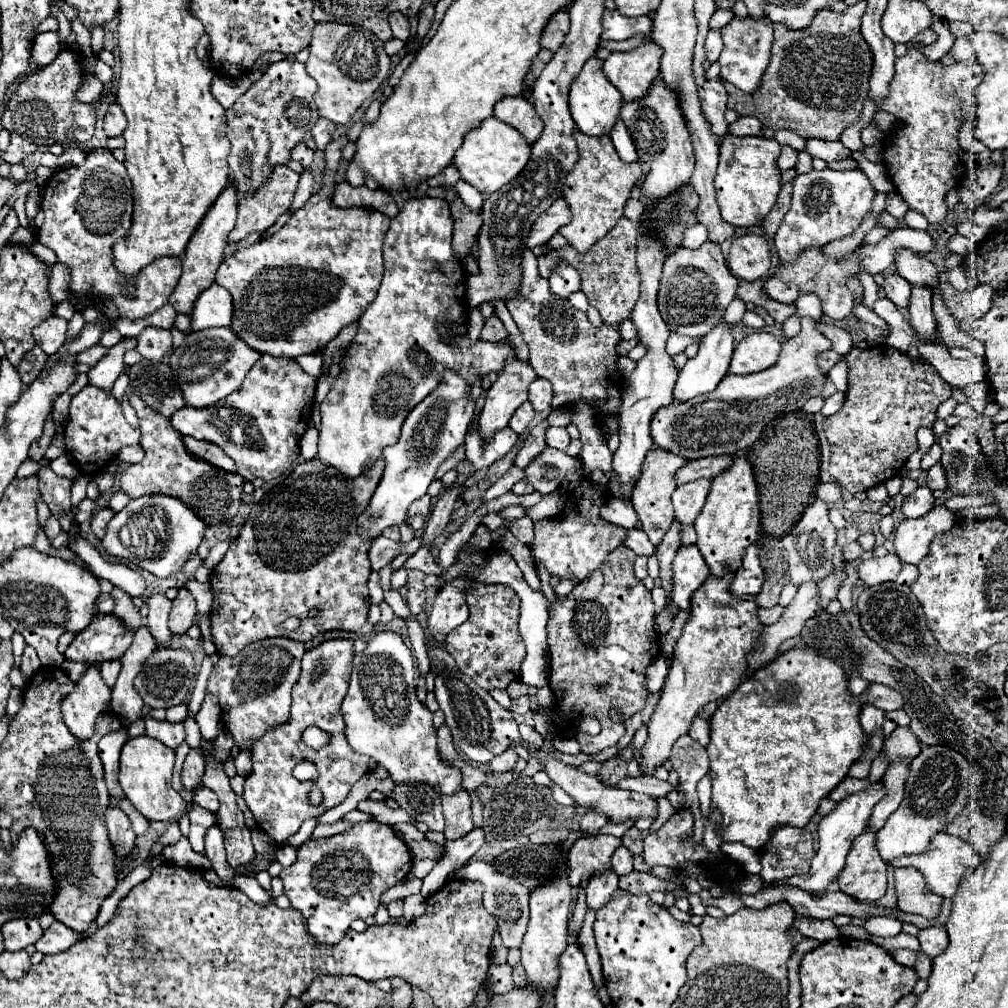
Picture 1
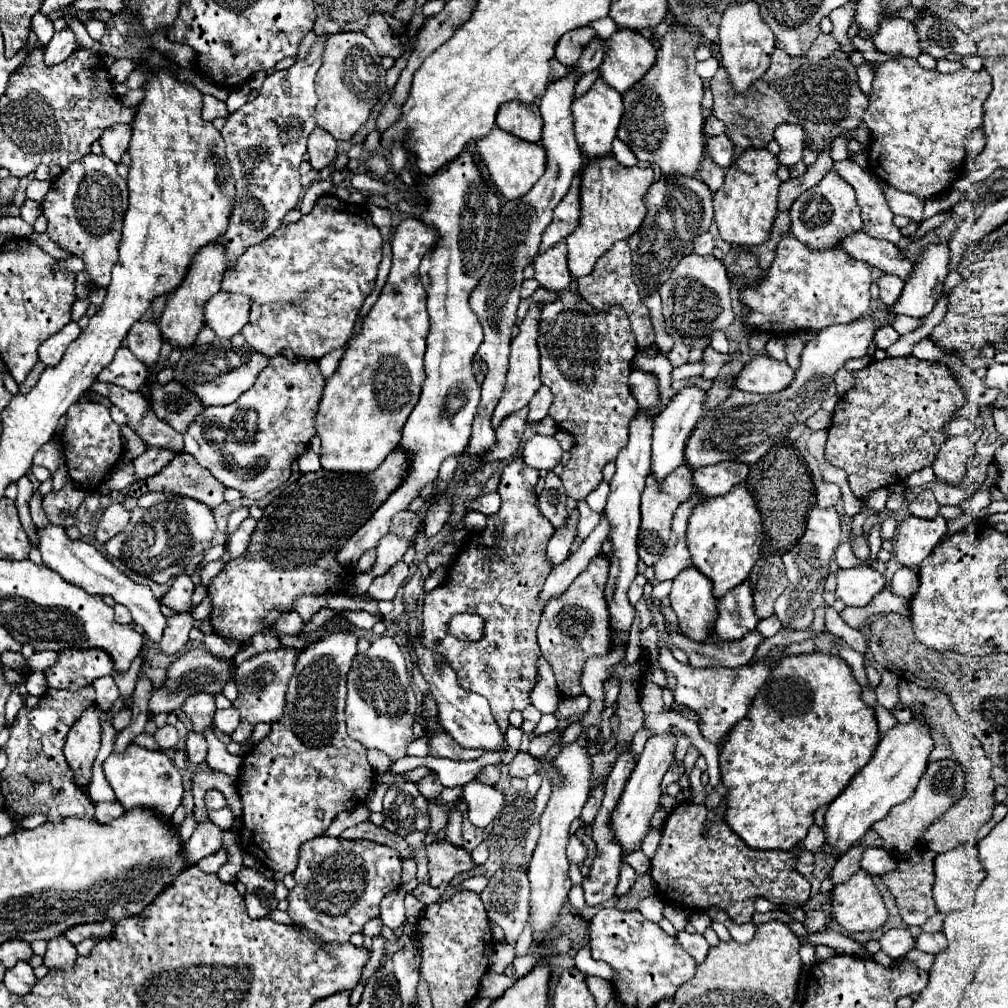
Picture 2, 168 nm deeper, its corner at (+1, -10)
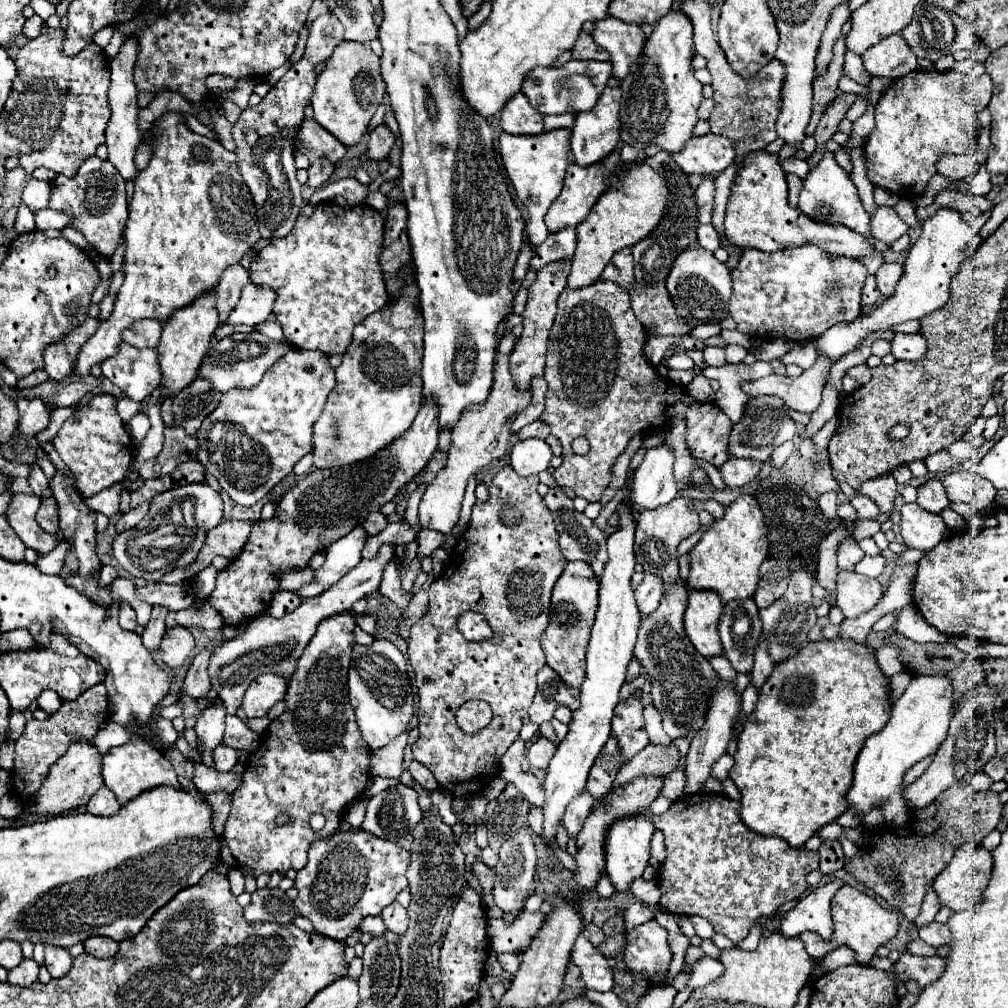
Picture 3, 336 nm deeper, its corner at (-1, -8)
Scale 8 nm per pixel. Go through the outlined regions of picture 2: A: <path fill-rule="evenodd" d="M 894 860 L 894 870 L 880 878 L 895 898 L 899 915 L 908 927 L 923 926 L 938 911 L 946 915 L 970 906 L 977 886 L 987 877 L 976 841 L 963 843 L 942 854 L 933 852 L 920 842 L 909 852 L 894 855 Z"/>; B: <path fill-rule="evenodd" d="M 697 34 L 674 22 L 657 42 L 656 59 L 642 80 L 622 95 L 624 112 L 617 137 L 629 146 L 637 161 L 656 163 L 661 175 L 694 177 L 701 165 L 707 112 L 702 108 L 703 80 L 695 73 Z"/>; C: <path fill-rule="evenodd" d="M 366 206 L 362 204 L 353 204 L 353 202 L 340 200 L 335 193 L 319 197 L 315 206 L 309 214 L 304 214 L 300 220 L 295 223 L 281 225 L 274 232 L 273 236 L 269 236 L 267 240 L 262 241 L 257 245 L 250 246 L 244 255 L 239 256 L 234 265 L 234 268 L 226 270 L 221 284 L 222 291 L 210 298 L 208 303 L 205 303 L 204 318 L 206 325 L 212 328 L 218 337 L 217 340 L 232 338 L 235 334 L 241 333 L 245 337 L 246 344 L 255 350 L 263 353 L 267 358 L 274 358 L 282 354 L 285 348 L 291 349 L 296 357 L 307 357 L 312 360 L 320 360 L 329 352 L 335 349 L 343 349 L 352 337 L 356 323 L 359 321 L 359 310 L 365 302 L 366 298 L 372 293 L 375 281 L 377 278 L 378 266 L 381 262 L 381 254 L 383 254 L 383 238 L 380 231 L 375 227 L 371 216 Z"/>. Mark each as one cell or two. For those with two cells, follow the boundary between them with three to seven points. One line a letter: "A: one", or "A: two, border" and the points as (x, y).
A: two, border (938, 854), (933, 860), (934, 879), (931, 889), (932, 899), (938, 910)
B: one
C: two, border (222, 291), (242, 292), (251, 301), (249, 320), (240, 332)

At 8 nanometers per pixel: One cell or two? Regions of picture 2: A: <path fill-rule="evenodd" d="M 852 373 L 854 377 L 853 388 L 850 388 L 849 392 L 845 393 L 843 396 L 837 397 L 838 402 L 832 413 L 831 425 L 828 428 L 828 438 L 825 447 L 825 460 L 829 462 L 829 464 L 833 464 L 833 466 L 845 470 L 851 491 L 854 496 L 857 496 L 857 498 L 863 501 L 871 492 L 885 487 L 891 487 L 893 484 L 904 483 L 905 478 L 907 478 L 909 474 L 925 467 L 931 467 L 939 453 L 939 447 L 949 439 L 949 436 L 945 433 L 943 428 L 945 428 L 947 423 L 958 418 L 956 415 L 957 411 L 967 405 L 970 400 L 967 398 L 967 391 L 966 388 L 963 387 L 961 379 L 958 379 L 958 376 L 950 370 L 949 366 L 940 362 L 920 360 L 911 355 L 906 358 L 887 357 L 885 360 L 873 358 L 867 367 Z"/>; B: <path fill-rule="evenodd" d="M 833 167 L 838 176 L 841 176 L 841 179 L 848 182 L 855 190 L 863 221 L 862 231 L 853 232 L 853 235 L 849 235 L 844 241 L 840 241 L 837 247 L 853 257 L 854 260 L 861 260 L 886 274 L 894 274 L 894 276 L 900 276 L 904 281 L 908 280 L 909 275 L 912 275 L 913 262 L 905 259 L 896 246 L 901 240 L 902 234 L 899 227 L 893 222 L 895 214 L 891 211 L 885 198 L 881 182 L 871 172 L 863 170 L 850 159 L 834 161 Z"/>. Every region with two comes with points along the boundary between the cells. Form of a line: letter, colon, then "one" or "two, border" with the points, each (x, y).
A: one
B: two, border (861, 231), (873, 237), (885, 239), (895, 245)

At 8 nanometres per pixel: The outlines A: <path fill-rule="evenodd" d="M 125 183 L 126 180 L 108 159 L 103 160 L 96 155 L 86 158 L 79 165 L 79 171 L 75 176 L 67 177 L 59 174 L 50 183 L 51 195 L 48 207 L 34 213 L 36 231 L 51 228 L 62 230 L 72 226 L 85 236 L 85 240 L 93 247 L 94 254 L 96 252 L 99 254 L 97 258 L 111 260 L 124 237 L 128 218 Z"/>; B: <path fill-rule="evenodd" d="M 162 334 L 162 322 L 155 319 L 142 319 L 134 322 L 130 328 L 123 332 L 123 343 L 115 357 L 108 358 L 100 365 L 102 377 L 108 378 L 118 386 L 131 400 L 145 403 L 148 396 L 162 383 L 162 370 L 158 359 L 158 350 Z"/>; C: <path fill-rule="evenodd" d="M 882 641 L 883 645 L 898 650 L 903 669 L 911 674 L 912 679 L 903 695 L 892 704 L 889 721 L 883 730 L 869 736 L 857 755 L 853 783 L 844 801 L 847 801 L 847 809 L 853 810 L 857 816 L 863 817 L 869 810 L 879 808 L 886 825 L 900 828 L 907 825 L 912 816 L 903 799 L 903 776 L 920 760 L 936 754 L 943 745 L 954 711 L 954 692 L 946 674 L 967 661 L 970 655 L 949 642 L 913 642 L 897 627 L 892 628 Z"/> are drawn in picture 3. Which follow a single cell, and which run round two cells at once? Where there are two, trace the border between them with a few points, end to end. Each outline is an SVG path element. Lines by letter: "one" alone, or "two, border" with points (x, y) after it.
A: two, border (47, 207), (64, 213), (70, 219), (71, 225)
B: two, border (123, 341), (130, 343), (138, 349), (155, 349)
C: two, border (945, 675), (914, 675), (912, 677)

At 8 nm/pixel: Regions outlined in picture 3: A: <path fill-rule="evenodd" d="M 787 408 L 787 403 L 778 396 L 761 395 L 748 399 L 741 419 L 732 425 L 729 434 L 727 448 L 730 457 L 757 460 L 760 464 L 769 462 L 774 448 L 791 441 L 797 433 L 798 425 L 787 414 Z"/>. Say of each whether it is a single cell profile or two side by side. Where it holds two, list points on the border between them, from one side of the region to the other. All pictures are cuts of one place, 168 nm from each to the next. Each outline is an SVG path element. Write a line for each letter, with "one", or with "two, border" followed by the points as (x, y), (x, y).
A: one

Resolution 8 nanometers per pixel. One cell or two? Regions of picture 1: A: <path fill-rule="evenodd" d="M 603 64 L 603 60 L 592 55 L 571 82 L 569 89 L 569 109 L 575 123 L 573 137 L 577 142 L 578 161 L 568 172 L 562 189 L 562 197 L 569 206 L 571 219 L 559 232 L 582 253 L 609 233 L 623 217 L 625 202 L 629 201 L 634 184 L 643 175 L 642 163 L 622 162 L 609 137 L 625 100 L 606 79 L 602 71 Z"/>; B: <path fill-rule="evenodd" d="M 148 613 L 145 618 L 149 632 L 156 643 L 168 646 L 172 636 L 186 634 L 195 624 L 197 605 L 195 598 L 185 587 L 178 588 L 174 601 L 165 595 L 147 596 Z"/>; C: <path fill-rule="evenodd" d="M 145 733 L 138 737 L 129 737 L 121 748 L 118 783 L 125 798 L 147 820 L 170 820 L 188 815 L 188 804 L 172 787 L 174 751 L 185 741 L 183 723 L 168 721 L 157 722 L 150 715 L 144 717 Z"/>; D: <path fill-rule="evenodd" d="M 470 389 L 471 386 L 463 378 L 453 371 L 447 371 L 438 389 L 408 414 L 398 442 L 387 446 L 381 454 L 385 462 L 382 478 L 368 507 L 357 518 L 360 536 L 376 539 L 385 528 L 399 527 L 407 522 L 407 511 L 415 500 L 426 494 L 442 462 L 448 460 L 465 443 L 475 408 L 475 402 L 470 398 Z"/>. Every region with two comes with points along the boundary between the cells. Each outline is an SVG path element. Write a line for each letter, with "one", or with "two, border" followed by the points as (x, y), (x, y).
A: two, border (575, 129), (579, 129), (590, 136), (608, 135)
B: two, border (172, 601), (167, 624), (169, 630), (174, 635)
C: two, border (145, 733), (155, 737), (174, 750)
D: one

